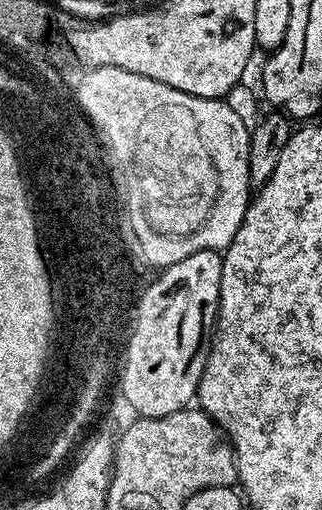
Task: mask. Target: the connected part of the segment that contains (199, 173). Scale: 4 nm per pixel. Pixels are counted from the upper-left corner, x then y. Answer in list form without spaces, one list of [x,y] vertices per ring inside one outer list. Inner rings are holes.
[[[98,65],[85,71],[81,82],[77,85],[75,101],[81,112],[93,124],[96,140],[103,150],[104,168],[105,165],[109,168],[107,185],[111,190],[112,200],[114,197],[118,207],[121,208],[121,221],[125,224],[126,231],[138,241],[135,253],[142,262],[145,262],[149,267],[155,267],[155,265],[164,267],[187,259],[187,255],[195,255],[195,251],[207,251],[208,249],[224,251],[229,246],[231,239],[235,239],[235,231],[239,231],[239,227],[243,223],[243,215],[251,200],[251,184],[248,169],[250,129],[243,123],[243,119],[239,119],[239,115],[235,115],[235,111],[231,111],[228,103],[216,97],[196,97],[190,93],[179,91],[175,87],[167,87],[167,83],[147,79],[143,75],[120,69],[114,65]]]

